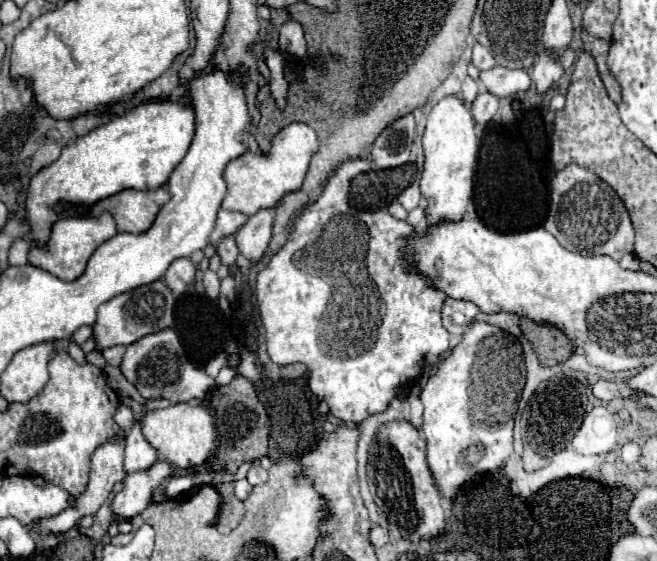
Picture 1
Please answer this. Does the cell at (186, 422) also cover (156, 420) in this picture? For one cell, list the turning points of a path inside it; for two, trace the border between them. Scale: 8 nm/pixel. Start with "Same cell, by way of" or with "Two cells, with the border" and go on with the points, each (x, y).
Same cell, by way of (169, 416)

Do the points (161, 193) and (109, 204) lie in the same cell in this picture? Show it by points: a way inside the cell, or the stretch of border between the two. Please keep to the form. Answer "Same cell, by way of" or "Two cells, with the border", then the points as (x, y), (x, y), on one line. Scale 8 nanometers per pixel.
Same cell, by way of (135, 201)

